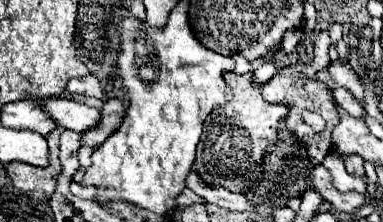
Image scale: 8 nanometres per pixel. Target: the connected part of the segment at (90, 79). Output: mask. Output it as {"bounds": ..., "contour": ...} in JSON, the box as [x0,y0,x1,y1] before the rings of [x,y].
{"bounds":[67,74,108,102],"contour":[[[88,74],[83,78],[74,78],[67,84],[67,90],[71,92],[76,92],[80,94],[86,94],[91,97],[96,97],[103,102],[108,100],[104,89],[102,88],[98,79],[92,75]]]}

